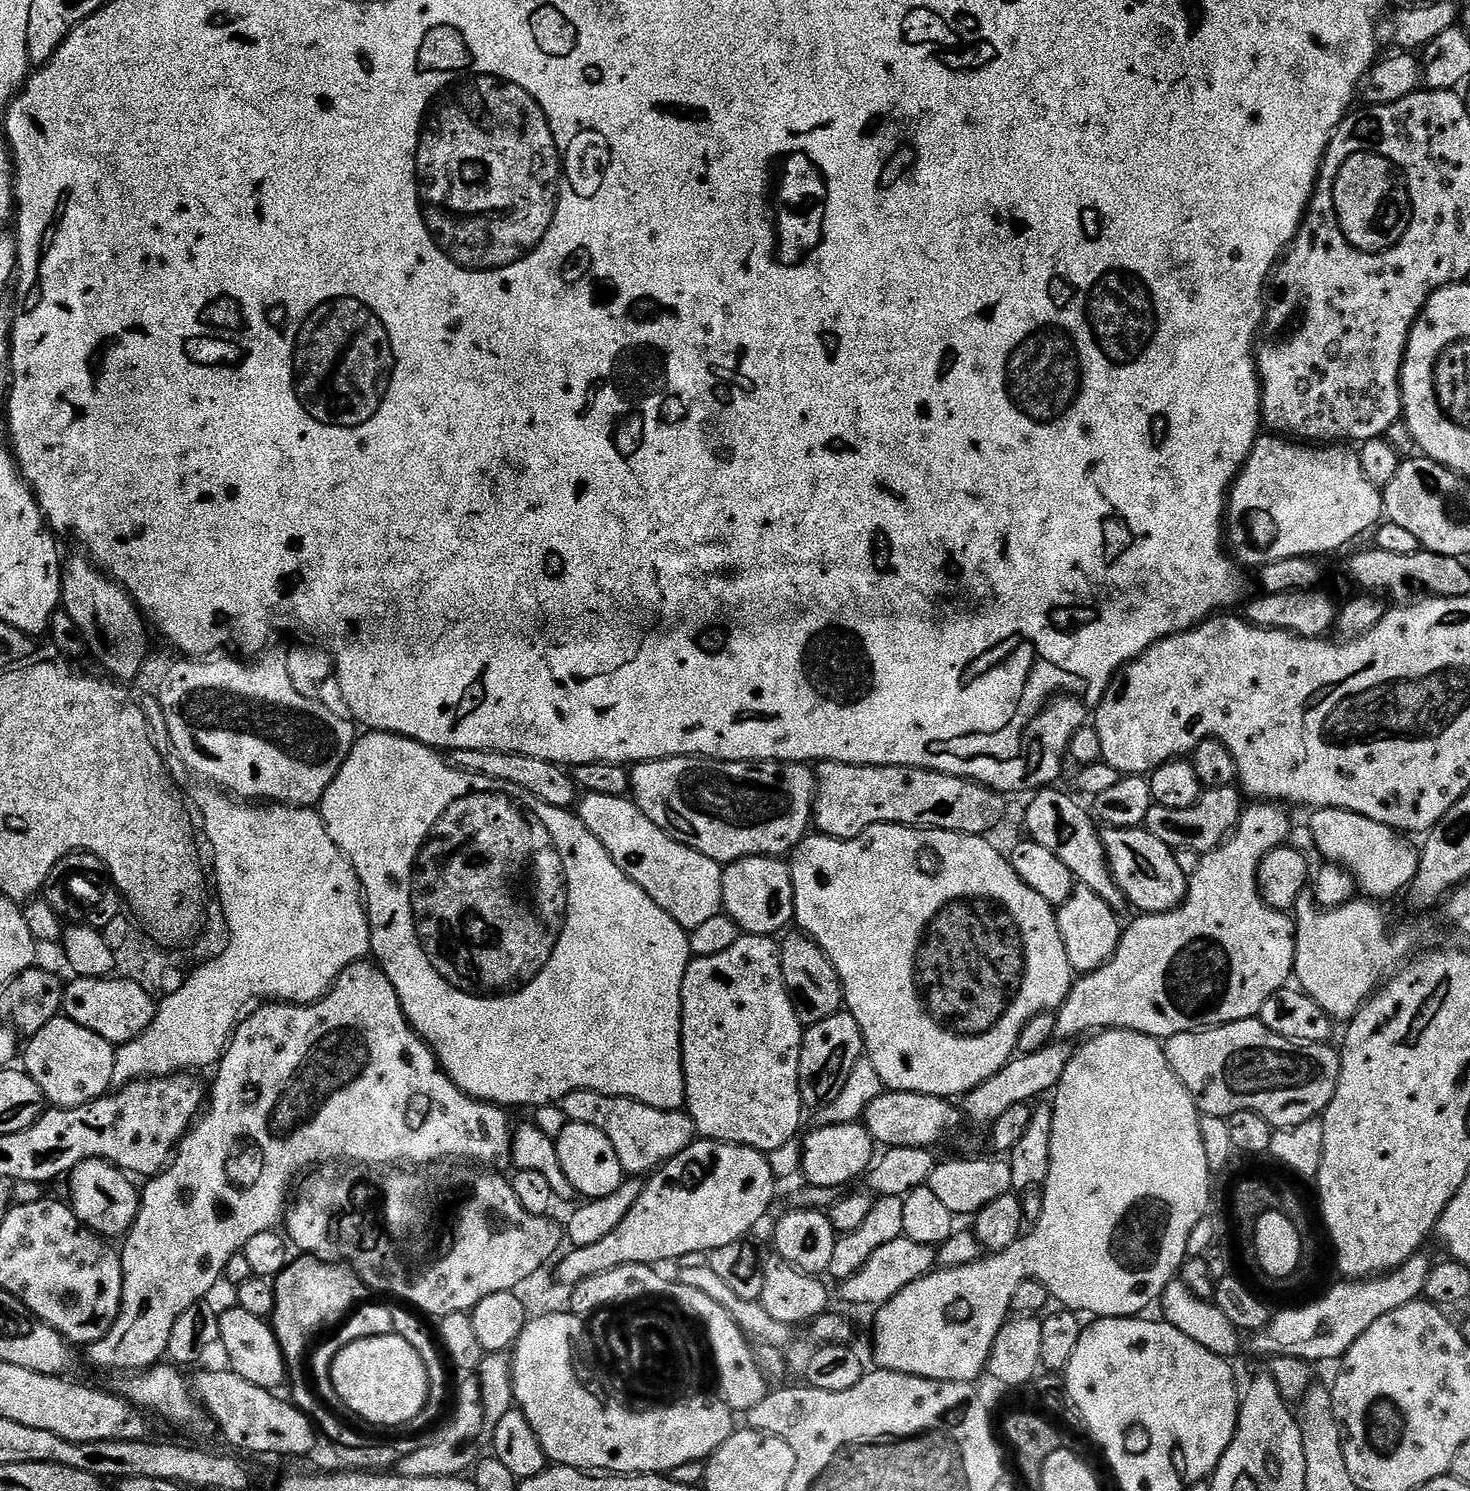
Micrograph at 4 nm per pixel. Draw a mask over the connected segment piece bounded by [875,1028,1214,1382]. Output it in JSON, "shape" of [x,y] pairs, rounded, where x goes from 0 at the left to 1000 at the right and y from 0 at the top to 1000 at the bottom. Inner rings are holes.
{"shape":[[[754,689],[738,697],[737,699],[735,703],[733,702],[730,705],[722,723],[718,728],[718,738],[715,738],[714,740],[717,747],[717,761],[714,763],[714,787],[713,792],[709,795],[710,808],[709,814],[703,820],[703,824],[705,824],[702,827],[700,826],[695,828],[694,831],[690,832],[686,837],[680,840],[679,844],[672,841],[663,848],[635,852],[631,855],[624,857],[624,860],[619,860],[616,865],[611,865],[611,868],[608,868],[603,873],[598,875],[595,880],[596,912],[599,918],[633,926],[666,926],[666,923],[670,922],[675,903],[682,892],[683,886],[686,885],[688,880],[690,865],[693,865],[693,863],[695,863],[695,860],[699,858],[705,858],[710,863],[714,870],[718,874],[718,872],[721,874],[719,875],[733,881],[744,880],[742,882],[746,884],[773,884],[780,881],[778,879],[788,873],[795,860],[801,858],[807,843],[810,828],[816,820],[822,815],[822,807],[824,805],[826,787],[821,782],[820,771],[818,769],[816,757],[818,746],[814,742],[814,737],[808,733],[801,720],[799,720],[792,706],[792,700],[787,696],[769,692],[765,689]]]}

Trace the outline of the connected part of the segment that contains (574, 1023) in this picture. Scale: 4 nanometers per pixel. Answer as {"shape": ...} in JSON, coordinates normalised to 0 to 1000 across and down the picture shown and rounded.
{"shape":[[[251,490],[246,493],[240,499],[238,506],[230,517],[224,522],[223,529],[220,531],[220,534],[218,536],[216,544],[218,549],[220,550],[222,557],[224,562],[237,574],[237,577],[241,581],[241,584],[245,590],[246,600],[250,612],[250,620],[253,627],[252,641],[257,645],[258,649],[261,651],[263,656],[268,661],[268,664],[272,670],[272,674],[275,678],[275,681],[278,683],[280,690],[286,695],[289,699],[294,702],[297,707],[297,710],[302,716],[302,720],[314,730],[318,735],[321,735],[323,738],[330,738],[331,740],[339,740],[346,742],[346,740],[376,740],[383,738],[385,734],[390,731],[404,731],[407,734],[413,735],[422,735],[437,739],[439,742],[445,742],[448,744],[454,746],[461,746],[466,742],[465,736],[465,710],[463,704],[463,683],[464,683],[464,659],[467,656],[468,647],[472,643],[471,640],[471,632],[469,626],[431,592],[427,586],[421,582],[415,575],[412,567],[401,559],[401,557],[395,551],[394,547],[391,544],[380,541],[373,540],[371,538],[359,532],[357,529],[351,526],[345,526],[343,524],[335,523],[333,521],[327,520],[324,518],[318,518],[314,515],[308,514],[305,510],[302,510],[299,504],[295,502],[290,502],[289,499],[285,499],[284,496],[279,496],[278,494],[269,494],[267,491]]]}

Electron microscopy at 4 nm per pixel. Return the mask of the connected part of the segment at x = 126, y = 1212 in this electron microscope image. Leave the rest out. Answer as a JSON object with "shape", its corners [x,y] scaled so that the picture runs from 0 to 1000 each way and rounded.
{"shape":[[[57,778],[49,784],[46,791],[46,799],[49,801],[48,810],[52,816],[63,826],[71,830],[82,830],[93,819],[95,811],[95,799],[89,794],[90,792],[74,778]]]}

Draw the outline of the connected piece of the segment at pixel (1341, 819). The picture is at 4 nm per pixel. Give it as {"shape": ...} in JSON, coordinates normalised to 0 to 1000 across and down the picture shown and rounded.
{"shape":[[[897,542],[892,545],[893,563],[897,571],[901,573],[901,577],[912,579],[919,588],[922,590],[923,596],[929,602],[937,605],[941,605],[944,601],[950,601],[960,594],[961,589],[965,586],[966,569],[961,567],[957,560],[950,558],[949,555],[943,554],[940,551],[935,551],[935,549],[929,549],[927,546],[921,546],[918,543],[912,542]]]}

